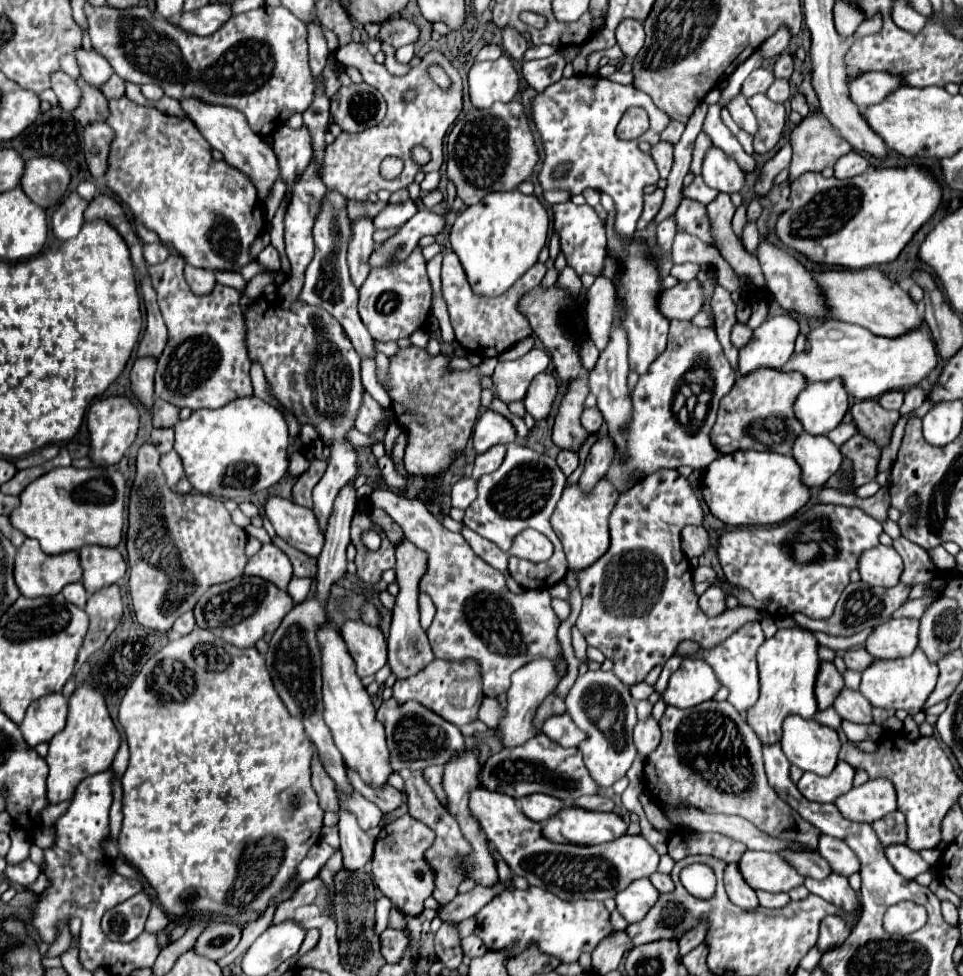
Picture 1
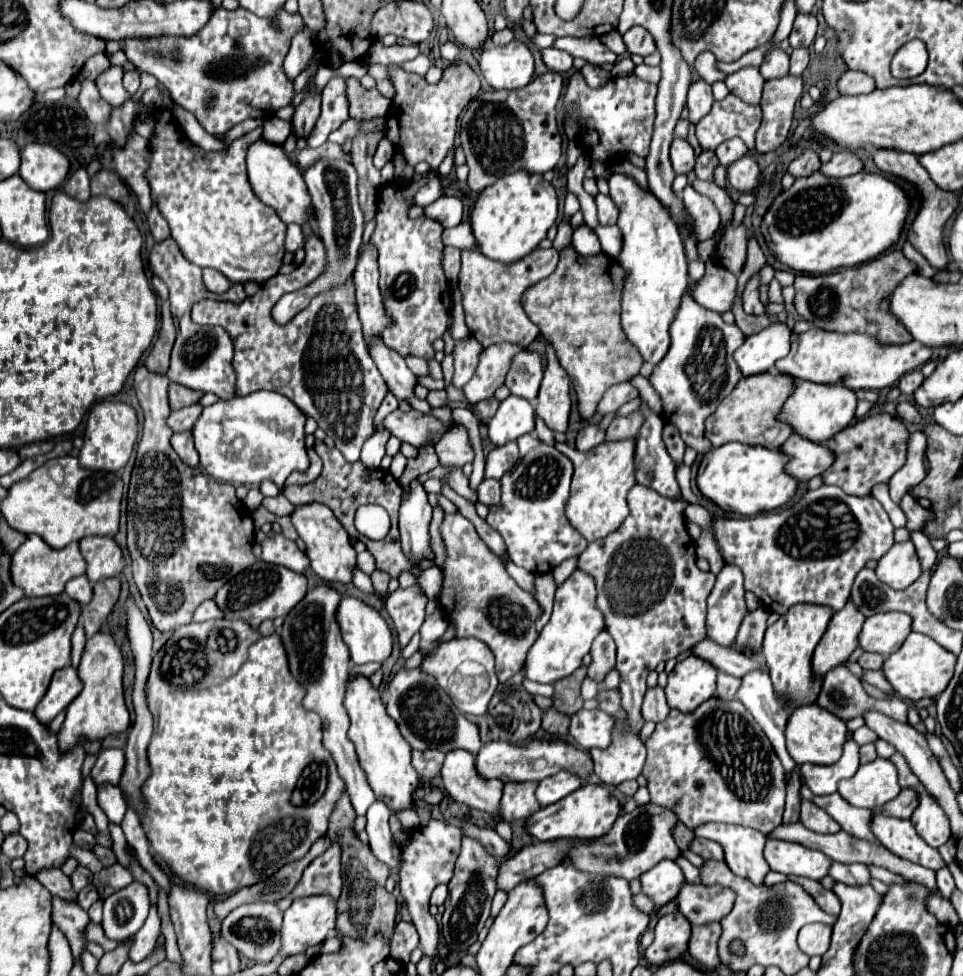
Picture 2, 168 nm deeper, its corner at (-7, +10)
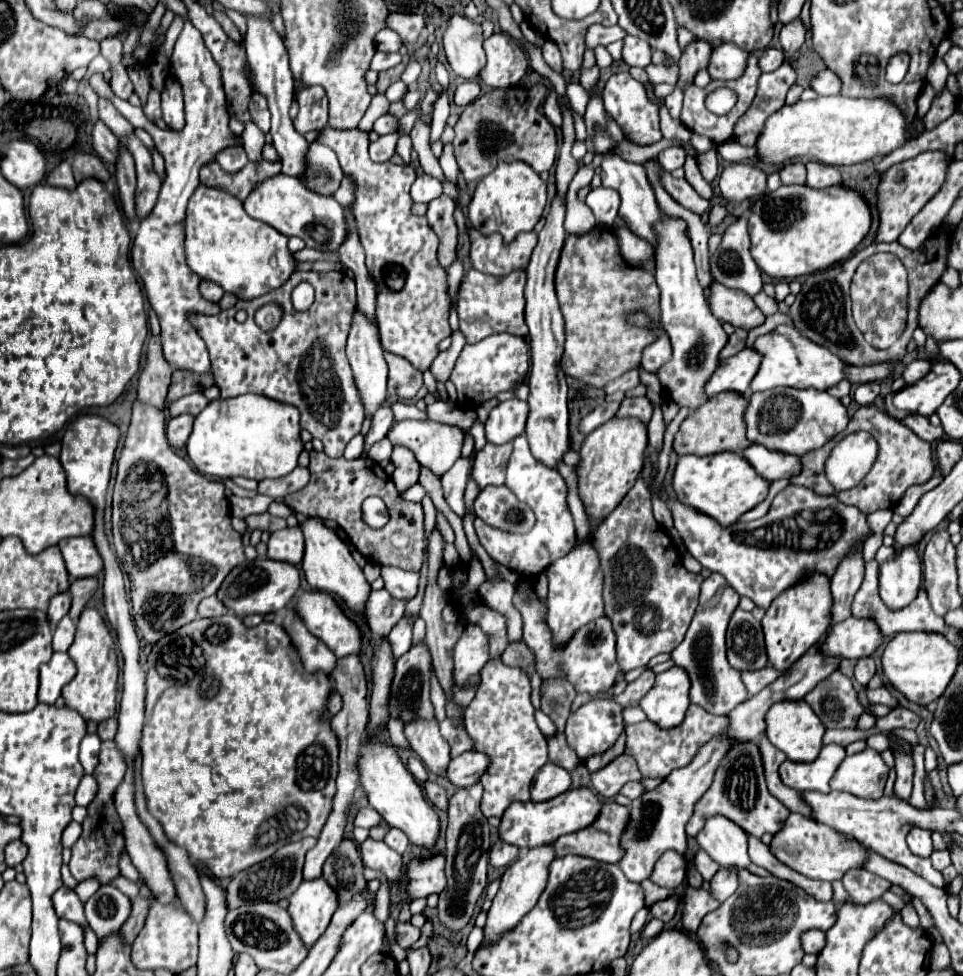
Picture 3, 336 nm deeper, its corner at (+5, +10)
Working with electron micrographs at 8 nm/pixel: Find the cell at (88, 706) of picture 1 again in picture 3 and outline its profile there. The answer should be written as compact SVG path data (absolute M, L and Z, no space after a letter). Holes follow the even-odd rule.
M84 609L78 621L76 639L68 649L68 655L72 657L78 673L76 677L64 685L62 697L66 707L78 711L84 721L108 721L116 715L116 681L118 681L118 659L114 651L114 639L110 637L110 631L106 623L102 621L100 613L96 609Z

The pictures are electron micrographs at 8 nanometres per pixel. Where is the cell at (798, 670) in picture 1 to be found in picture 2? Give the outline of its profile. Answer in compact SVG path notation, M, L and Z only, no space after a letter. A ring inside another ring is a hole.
M800 603L800 605L792 605L784 615L780 615L780 619L774 625L770 625L766 629L762 653L764 653L764 659L766 659L766 663L770 667L770 679L774 683L776 695L780 697L782 693L786 693L786 697L790 695L790 701L794 701L794 705L790 709L794 709L798 705L804 705L804 703L810 703L810 701L816 701L816 697L818 697L816 693L820 691L823 679L816 677L814 673L810 673L810 657L812 657L814 647L818 645L820 637L824 635L832 615L834 615L834 609L830 609L830 607L812 605L812 603Z

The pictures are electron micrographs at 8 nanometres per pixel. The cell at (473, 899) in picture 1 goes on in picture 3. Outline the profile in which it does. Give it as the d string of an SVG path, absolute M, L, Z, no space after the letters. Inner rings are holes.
M606 801L598 819L576 833L558 837L552 847L556 857L574 853L578 857L590 857L604 863L618 861L624 853L620 849L620 833L628 821L628 807L618 805L616 801Z

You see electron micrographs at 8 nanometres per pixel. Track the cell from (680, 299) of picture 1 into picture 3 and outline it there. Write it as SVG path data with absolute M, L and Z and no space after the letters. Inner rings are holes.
M714 279L710 283L708 307L718 319L742 329L752 329L766 319L764 313L754 305L754 301L746 293L738 289L728 289Z

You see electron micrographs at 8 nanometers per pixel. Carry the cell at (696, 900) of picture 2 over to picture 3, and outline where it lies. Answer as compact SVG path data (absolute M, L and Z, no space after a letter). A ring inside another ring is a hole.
M720 869L710 881L710 895L718 903L724 903L736 891L736 887L738 887L736 869Z

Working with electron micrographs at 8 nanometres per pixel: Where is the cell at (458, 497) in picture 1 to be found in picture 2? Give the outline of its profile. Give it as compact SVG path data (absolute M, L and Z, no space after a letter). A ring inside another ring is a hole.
M484 479L478 487L478 501L484 503L486 507L492 507L492 505L498 507L502 503L500 495L502 495L502 489L500 489L500 481L496 479Z

